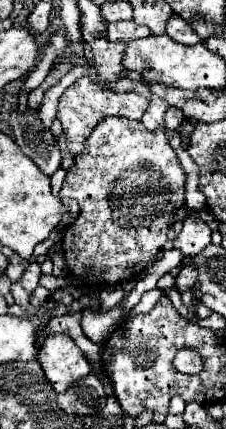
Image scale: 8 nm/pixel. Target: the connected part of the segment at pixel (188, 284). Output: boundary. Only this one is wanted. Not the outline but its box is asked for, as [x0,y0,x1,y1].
[175,264,197,292]

